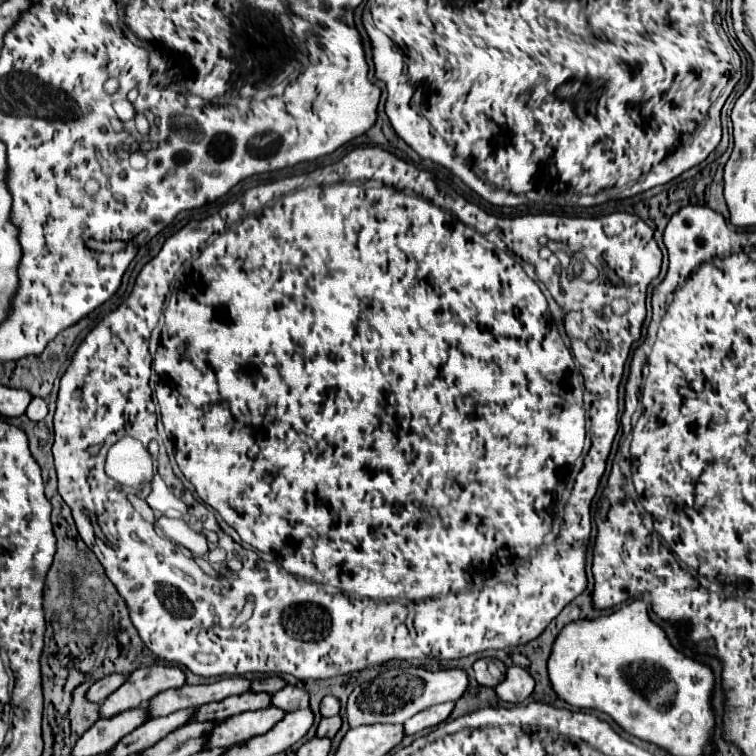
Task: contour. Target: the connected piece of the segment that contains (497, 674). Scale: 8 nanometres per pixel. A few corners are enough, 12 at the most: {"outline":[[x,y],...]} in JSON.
{"outline":[[499,659],[473,663],[479,685],[495,687],[507,669]]}

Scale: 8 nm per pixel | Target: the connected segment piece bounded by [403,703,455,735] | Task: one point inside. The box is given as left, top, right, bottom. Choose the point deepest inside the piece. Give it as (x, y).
(431, 717)

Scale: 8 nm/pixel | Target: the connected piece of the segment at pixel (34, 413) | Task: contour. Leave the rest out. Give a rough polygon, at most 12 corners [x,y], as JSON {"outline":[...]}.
{"outline":[[33,397],[25,415],[31,421],[43,421],[47,403]]}

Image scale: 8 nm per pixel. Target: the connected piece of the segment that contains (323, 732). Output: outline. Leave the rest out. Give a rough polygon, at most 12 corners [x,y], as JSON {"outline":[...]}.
{"outline":[[341,717],[321,719],[317,737],[333,737],[341,727]]}

